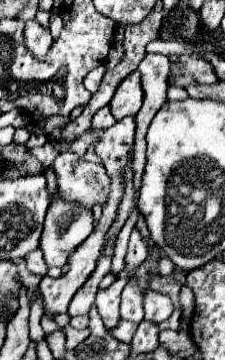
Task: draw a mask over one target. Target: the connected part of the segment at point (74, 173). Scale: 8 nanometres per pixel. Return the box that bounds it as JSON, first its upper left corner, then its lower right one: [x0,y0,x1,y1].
[54,151,110,211]

